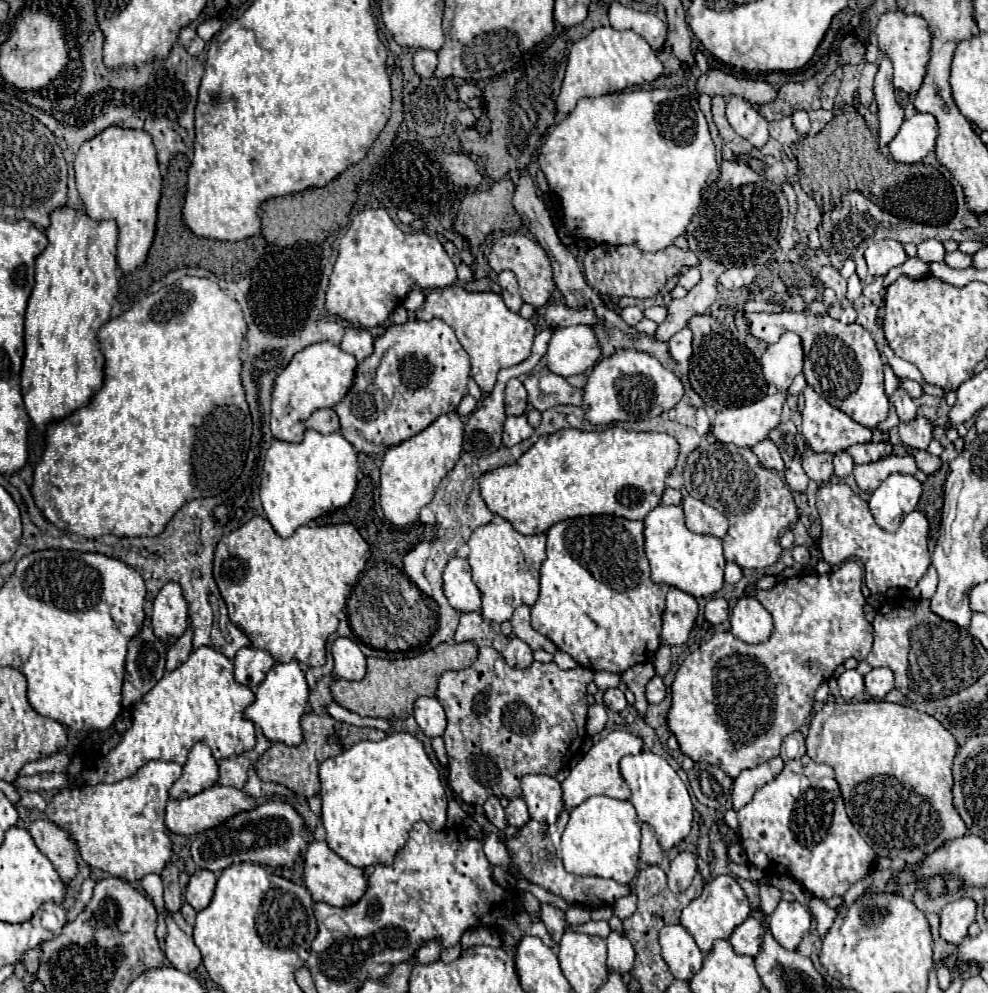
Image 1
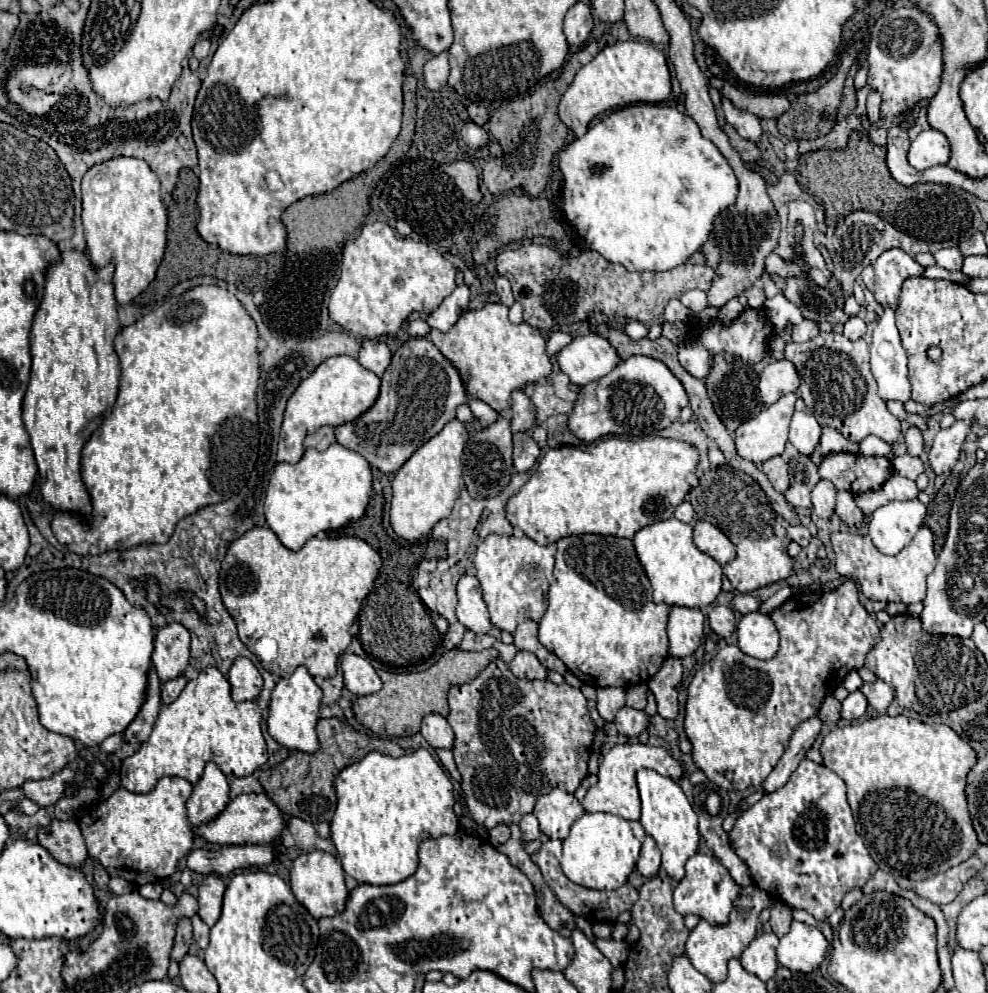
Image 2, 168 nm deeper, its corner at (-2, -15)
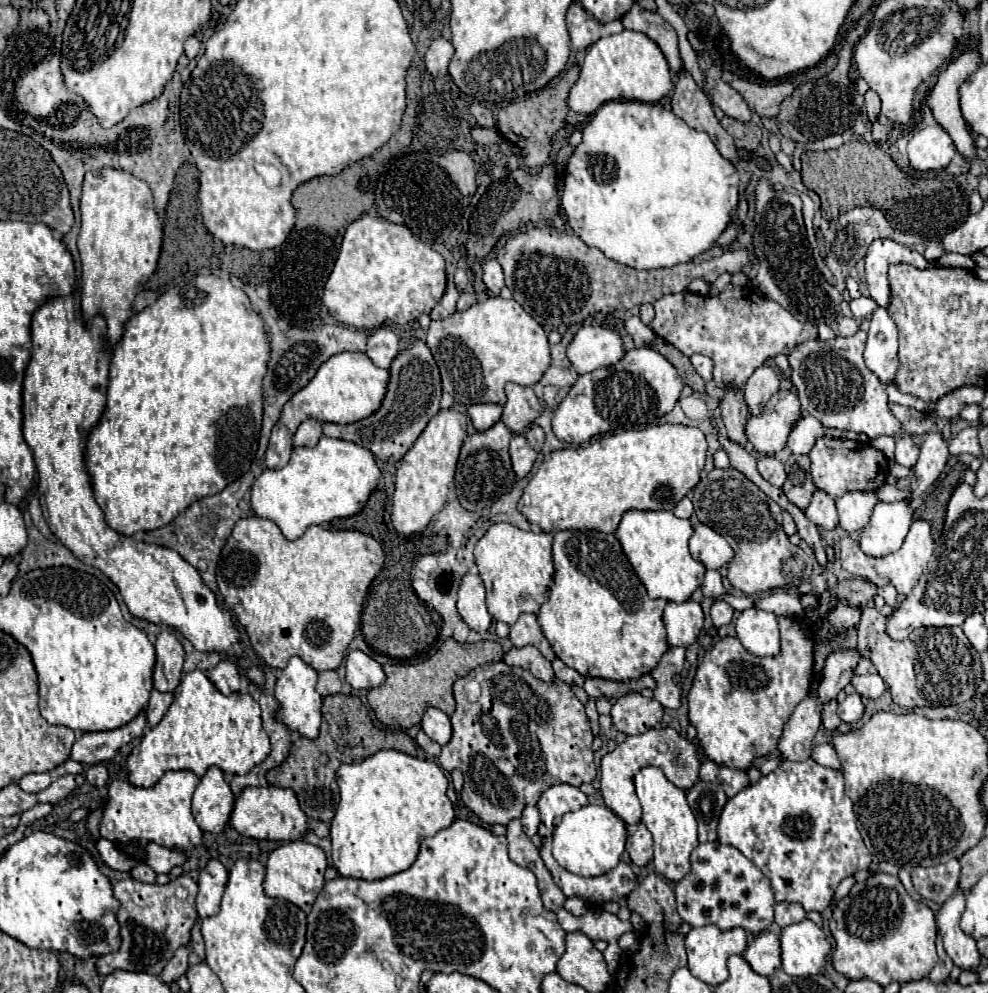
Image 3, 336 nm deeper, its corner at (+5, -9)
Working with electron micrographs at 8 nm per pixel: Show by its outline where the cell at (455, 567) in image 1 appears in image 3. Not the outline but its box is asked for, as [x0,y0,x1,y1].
[457,573,491,633]

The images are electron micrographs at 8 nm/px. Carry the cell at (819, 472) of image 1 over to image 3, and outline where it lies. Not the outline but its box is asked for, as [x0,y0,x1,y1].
[805,489,839,529]

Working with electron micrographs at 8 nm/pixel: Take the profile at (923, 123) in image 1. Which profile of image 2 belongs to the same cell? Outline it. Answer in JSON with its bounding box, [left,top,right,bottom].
[908,129,950,171]

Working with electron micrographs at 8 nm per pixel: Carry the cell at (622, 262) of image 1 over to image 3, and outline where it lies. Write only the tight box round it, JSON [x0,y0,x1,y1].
[497,227,755,329]

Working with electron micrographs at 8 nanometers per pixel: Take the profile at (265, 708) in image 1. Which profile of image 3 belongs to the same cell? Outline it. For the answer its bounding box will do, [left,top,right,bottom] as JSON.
[275,657,321,739]

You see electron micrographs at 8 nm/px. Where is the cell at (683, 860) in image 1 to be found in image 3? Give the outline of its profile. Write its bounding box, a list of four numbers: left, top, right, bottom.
[675,841,775,933]

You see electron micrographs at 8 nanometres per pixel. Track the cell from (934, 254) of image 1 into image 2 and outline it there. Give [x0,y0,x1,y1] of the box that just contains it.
[934,247,964,271]

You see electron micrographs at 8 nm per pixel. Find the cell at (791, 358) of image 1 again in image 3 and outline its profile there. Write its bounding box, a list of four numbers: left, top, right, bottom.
[743,365,781,415]

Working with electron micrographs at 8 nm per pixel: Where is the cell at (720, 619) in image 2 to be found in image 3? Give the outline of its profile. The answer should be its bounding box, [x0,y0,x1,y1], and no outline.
[711,599,735,627]

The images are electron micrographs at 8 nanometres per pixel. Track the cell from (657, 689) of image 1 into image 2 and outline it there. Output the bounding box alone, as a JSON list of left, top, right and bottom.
[648,659,682,719]

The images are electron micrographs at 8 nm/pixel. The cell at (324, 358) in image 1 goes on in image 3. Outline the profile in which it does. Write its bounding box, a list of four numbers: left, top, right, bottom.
[265,353,389,469]

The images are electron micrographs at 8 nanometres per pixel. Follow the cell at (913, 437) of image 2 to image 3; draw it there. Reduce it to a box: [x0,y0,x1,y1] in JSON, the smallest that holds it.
[895,435,919,467]

